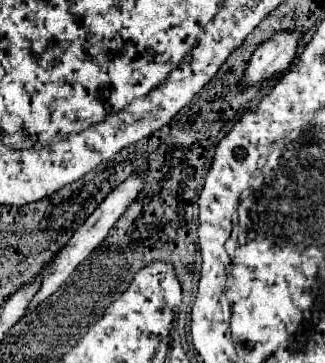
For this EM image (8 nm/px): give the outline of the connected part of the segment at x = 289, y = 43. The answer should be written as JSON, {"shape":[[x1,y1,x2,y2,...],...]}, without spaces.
{"shape":[[286,30,286,32,276,32,270,40,260,44,246,66,244,74,246,80,240,86,242,88,260,86,264,80,288,70,296,56,298,42,302,40,302,36,304,34,300,30]]}

